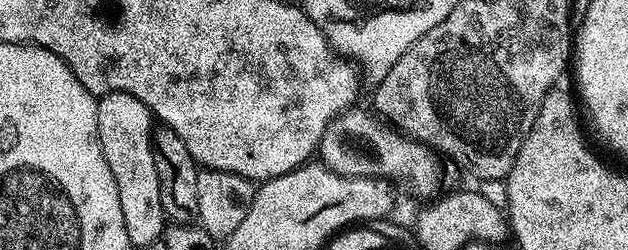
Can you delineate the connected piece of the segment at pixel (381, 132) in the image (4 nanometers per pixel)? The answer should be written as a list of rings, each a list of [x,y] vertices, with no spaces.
[[[357,109],[344,110],[327,124],[319,147],[319,158],[321,154],[320,161],[324,166],[348,178],[380,178],[393,184],[406,182],[415,197],[436,199],[442,193],[442,159],[438,151],[416,138],[410,138],[376,113]]]

